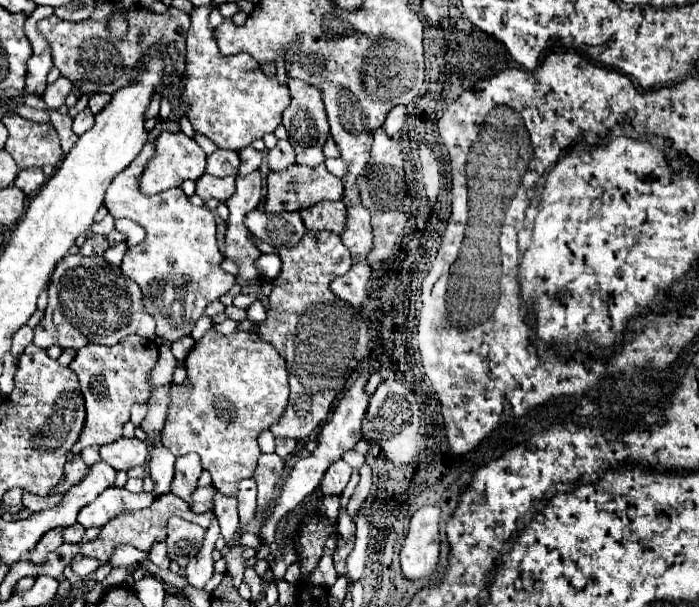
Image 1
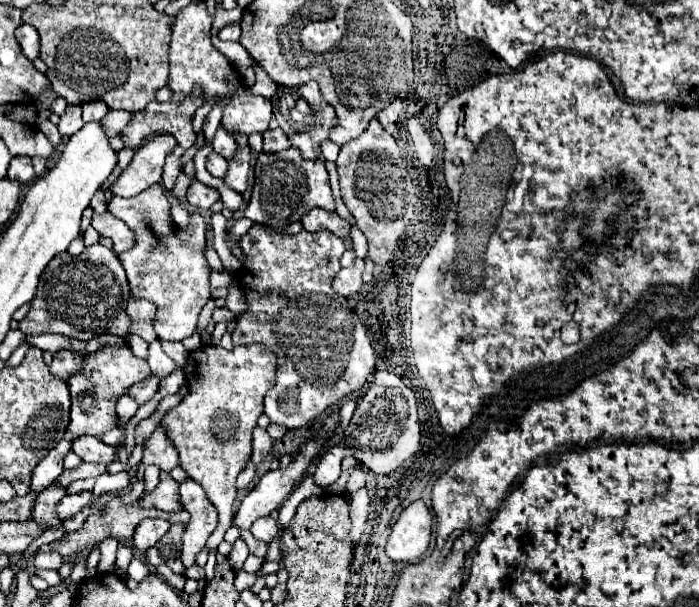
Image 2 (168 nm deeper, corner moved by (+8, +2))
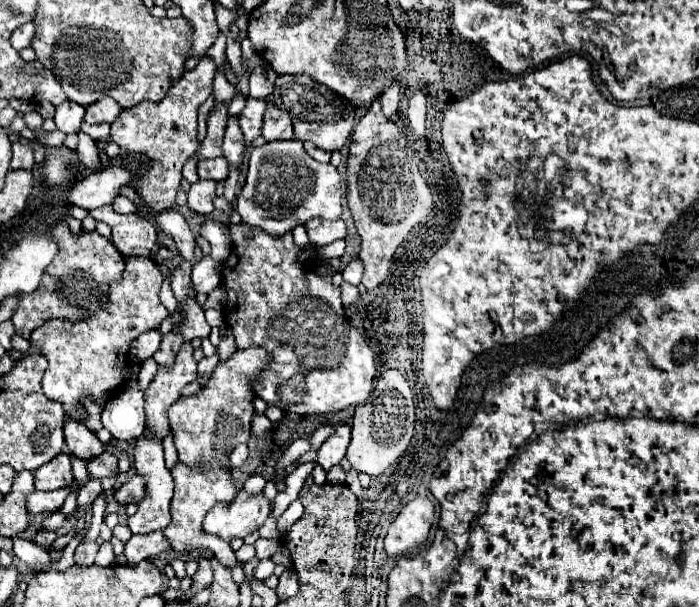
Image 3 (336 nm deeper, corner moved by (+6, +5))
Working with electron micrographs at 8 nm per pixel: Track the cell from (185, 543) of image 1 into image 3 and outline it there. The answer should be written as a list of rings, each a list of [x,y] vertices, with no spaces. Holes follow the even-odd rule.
[[[154,531],[154,533],[146,533],[146,535],[132,535],[130,541],[126,543],[124,549],[124,557],[128,559],[128,563],[136,565],[144,559],[152,559],[160,553],[168,553],[170,545],[166,541],[166,537],[162,535],[162,531]]]

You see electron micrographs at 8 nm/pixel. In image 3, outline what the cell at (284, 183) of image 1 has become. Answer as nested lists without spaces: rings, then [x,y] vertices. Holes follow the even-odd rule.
[[[270,141],[250,153],[246,183],[236,197],[236,211],[238,199],[244,223],[278,237],[314,217],[338,219],[342,215],[342,181],[330,163],[314,161],[304,151],[302,141]]]

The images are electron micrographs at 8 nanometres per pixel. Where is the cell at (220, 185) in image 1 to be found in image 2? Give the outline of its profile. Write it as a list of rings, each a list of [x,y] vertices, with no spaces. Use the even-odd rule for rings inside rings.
[[[192,180],[188,192],[186,192],[186,198],[192,206],[198,206],[198,208],[210,208],[216,200],[220,200],[218,192],[212,190],[210,186],[206,184],[200,184],[198,180]]]

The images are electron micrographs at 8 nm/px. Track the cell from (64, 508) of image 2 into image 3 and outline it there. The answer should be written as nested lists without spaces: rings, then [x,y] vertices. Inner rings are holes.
[[[34,489],[34,493],[26,497],[26,509],[28,513],[54,513],[62,507],[68,493],[70,493],[68,489],[56,489],[56,491]]]

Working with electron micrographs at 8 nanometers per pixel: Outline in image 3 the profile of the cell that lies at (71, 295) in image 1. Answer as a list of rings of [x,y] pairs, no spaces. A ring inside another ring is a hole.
[[[58,223],[50,237],[58,245],[58,255],[54,261],[46,267],[40,287],[34,293],[24,293],[18,297],[18,307],[14,309],[12,323],[16,327],[16,333],[24,339],[30,337],[30,333],[40,327],[44,321],[62,317],[62,319],[82,319],[90,313],[94,313],[98,307],[106,301],[106,291],[112,279],[120,279],[124,271],[124,255],[114,247],[112,241],[102,237],[98,231],[82,231],[78,237],[70,231],[68,223]]]

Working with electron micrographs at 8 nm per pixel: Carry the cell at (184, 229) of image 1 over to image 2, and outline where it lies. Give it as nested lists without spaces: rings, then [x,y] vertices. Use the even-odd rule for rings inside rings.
[[[152,186],[134,198],[112,196],[108,212],[124,220],[136,236],[136,244],[118,254],[134,296],[156,304],[154,330],[162,340],[184,340],[192,336],[200,310],[210,298],[210,272],[206,262],[206,222],[200,214],[190,214],[188,228],[174,224],[170,204],[162,186]]]

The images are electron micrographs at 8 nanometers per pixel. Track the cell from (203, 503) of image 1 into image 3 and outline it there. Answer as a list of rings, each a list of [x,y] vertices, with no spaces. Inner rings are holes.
[[[132,475],[130,481],[126,481],[122,487],[114,489],[112,493],[114,501],[118,501],[120,505],[126,505],[126,503],[132,503],[132,501],[140,501],[144,497],[144,479],[140,475]]]

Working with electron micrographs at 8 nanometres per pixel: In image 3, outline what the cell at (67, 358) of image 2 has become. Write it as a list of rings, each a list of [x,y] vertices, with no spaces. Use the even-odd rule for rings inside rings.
[[[126,257],[122,277],[108,287],[106,307],[82,321],[50,319],[32,331],[30,343],[40,347],[40,355],[48,361],[42,377],[44,395],[58,401],[68,419],[82,421],[86,417],[84,397],[104,405],[126,385],[124,367],[118,367],[118,353],[126,353],[140,333],[156,329],[168,317],[168,309],[158,297],[162,281],[164,277],[150,257]]]

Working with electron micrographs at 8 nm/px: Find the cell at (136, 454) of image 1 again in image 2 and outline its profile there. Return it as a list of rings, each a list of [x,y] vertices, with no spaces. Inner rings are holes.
[[[80,436],[72,442],[72,450],[84,460],[84,462],[104,462],[110,464],[118,458],[118,448],[104,444],[100,438],[94,436]]]

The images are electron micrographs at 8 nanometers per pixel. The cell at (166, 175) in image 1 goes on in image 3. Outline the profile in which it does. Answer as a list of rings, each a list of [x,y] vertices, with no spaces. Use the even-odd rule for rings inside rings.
[[[110,165],[106,169],[94,171],[82,177],[68,193],[68,203],[92,211],[96,207],[108,205],[114,201],[122,185],[132,181],[132,173],[118,165]]]

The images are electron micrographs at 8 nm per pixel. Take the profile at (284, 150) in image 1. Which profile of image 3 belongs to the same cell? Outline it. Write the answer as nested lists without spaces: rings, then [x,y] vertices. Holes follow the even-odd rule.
[[[268,103],[264,113],[264,127],[262,135],[266,141],[278,141],[278,139],[292,139],[292,121],[290,113],[284,109],[278,109],[278,105]]]

